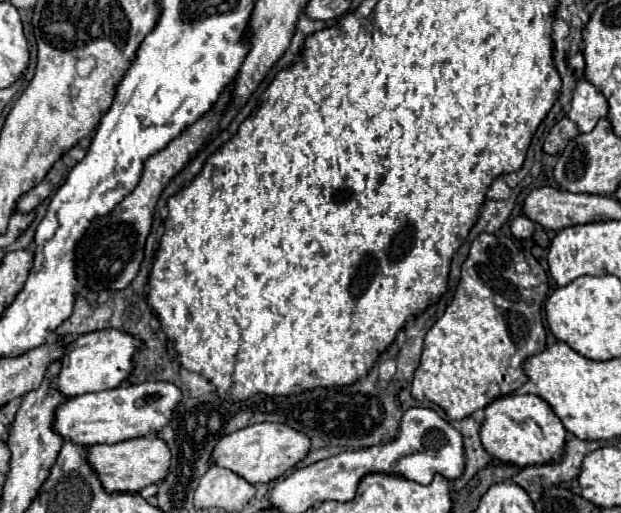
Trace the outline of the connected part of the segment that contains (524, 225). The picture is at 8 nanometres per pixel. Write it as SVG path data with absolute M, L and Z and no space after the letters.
M518 216L516 220L512 220L510 230L518 240L526 240L526 238L532 238L534 234L534 222L528 220L526 216Z

